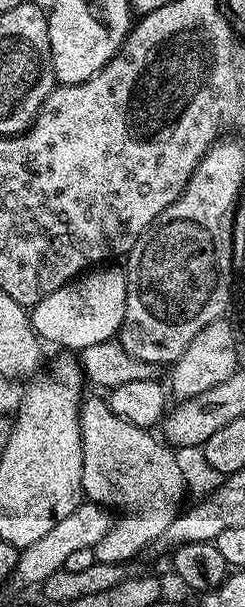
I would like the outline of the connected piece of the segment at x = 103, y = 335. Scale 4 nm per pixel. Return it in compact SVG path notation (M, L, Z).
M101 265L96 269L90 269L64 283L55 293L47 293L43 301L39 301L31 309L33 329L46 344L54 343L57 349L68 349L73 353L80 353L87 345L99 345L99 341L113 339L123 325L123 317L127 309L127 281L124 270L117 265Z

